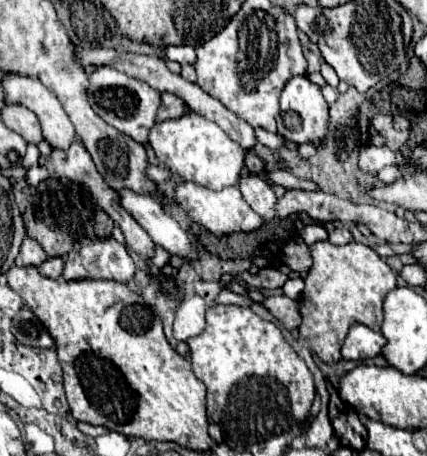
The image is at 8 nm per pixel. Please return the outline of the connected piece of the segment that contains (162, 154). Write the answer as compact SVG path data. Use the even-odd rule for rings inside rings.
M188 109L178 119L156 123L150 129L150 145L156 157L184 181L192 181L208 189L222 189L240 181L240 169L244 167L244 149L236 141L232 141L214 121L194 113L192 109Z

